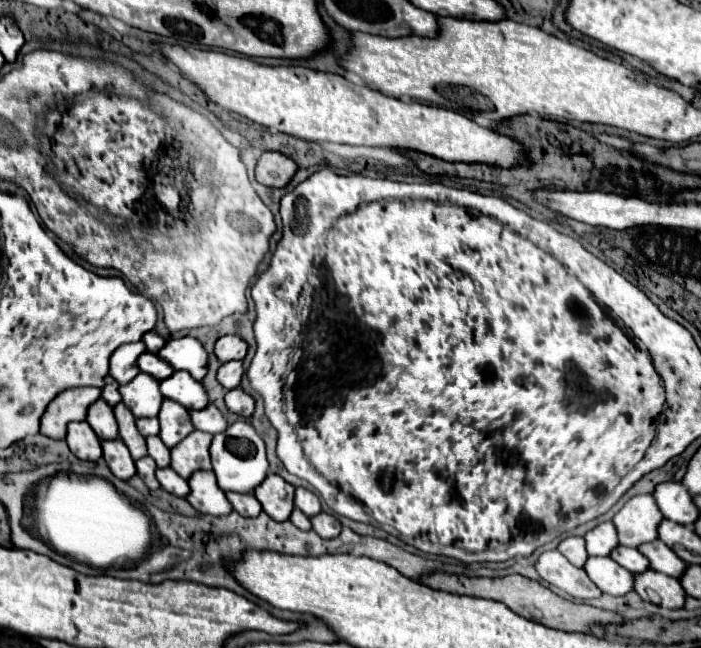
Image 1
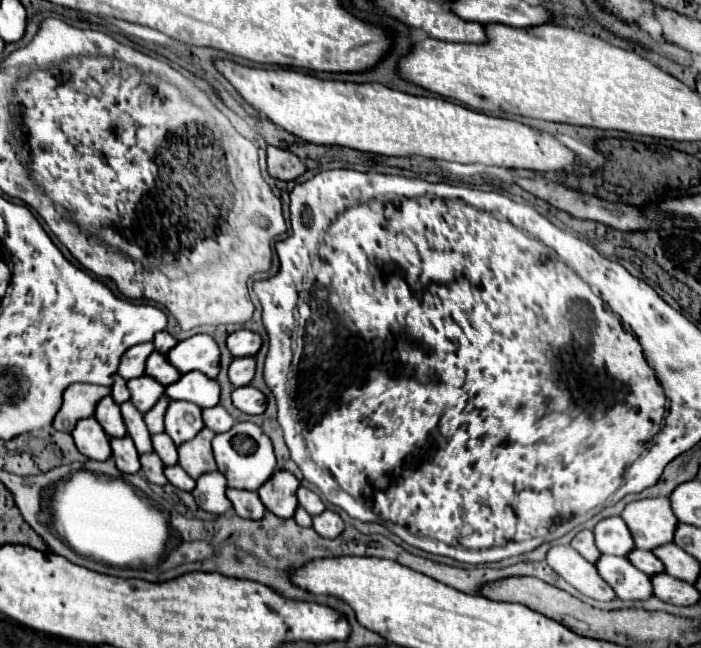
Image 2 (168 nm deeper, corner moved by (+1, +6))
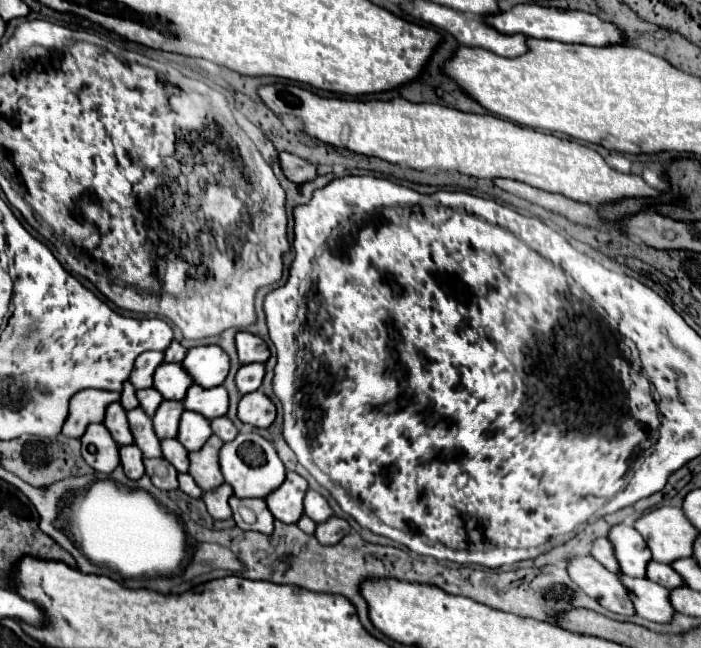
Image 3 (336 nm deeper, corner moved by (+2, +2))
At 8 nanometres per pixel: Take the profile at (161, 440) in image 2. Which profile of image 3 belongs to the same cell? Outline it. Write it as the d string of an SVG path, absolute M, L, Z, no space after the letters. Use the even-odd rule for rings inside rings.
M163 439L163 441L161 441L161 451L163 451L163 457L165 457L179 473L187 473L187 469L189 469L187 449L185 449L177 439Z

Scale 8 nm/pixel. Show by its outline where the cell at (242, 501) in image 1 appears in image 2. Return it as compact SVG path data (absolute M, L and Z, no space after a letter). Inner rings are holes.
M228 489L226 491L228 499L234 505L234 511L238 517L244 519L262 519L266 513L266 507L262 505L260 497L256 491L238 491L238 489Z

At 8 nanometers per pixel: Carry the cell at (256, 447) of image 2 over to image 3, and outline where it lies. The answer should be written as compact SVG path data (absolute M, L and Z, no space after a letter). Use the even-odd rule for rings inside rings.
M239 433L233 441L225 443L219 451L219 463L221 473L225 481L233 487L237 497L267 497L271 491L275 491L283 479L285 479L285 467L281 459L277 457L275 447L257 433Z

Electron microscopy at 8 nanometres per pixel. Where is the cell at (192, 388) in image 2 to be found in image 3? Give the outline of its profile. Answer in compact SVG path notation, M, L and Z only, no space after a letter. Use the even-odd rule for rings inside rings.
M193 383L183 399L183 405L189 411L201 413L205 419L215 419L215 417L221 417L227 413L229 399L227 399L227 391L223 385L205 389L205 387Z

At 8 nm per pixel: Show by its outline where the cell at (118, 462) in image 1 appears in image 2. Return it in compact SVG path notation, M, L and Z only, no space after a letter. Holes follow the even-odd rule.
M122 437L122 439L112 439L110 443L112 443L112 457L116 461L116 467L122 473L138 473L140 459L134 441L130 437Z

